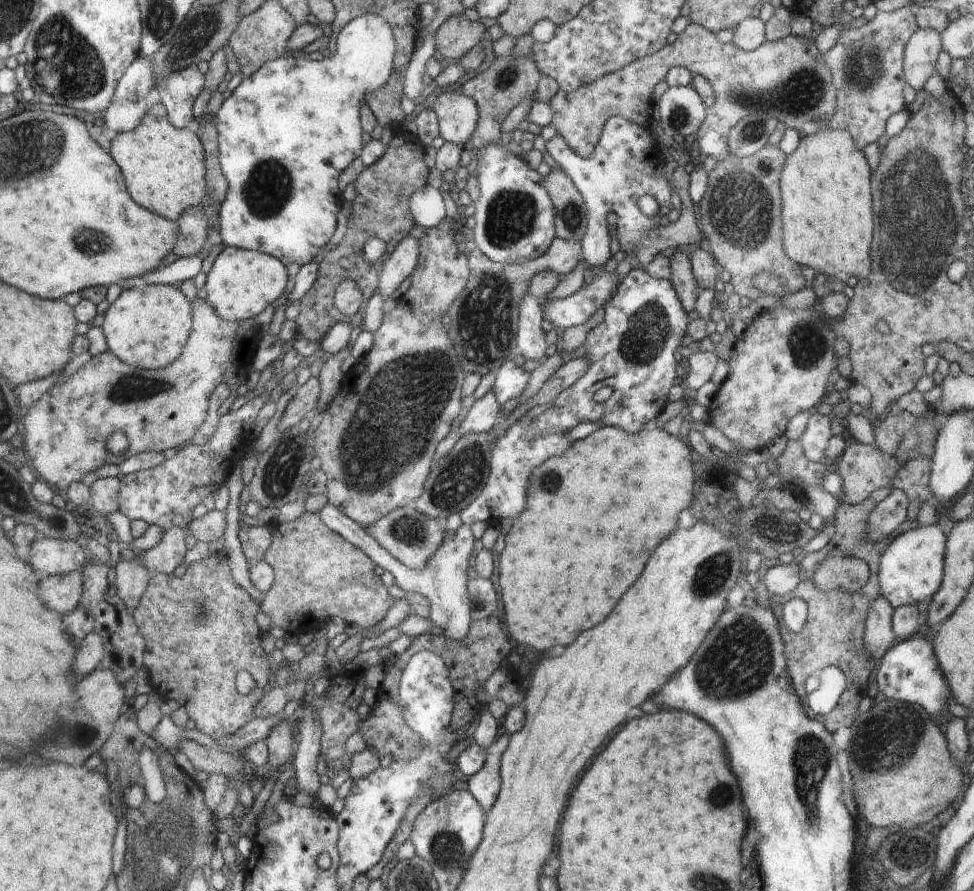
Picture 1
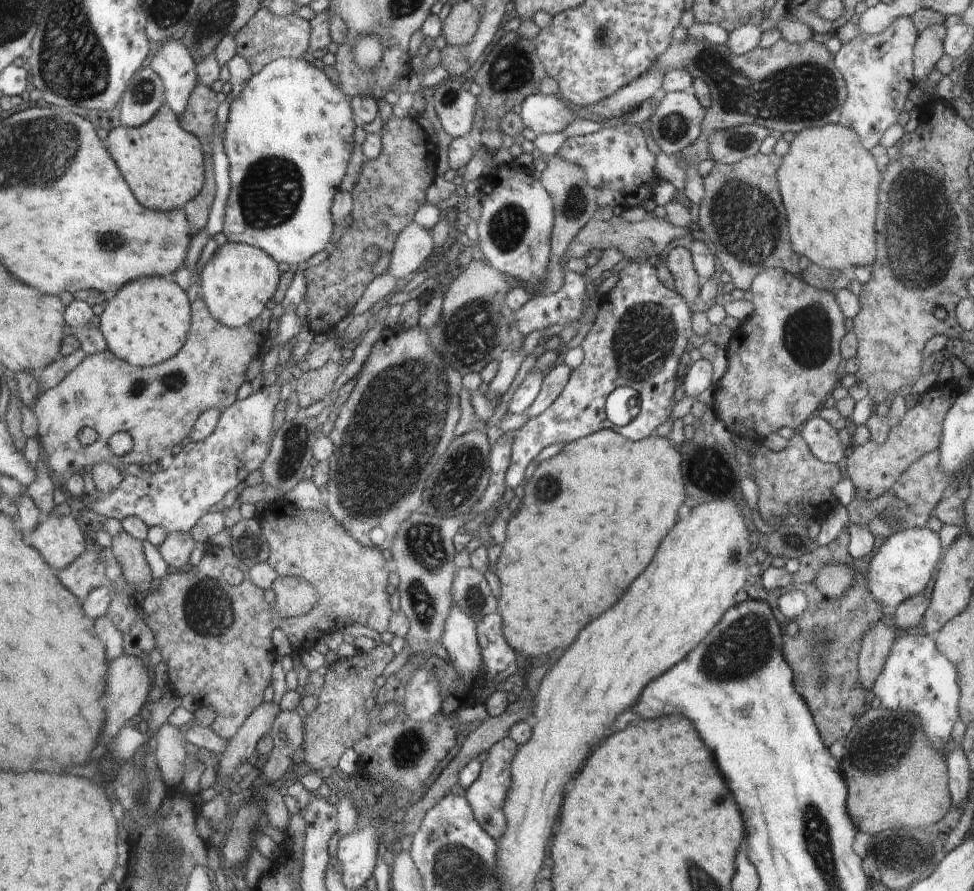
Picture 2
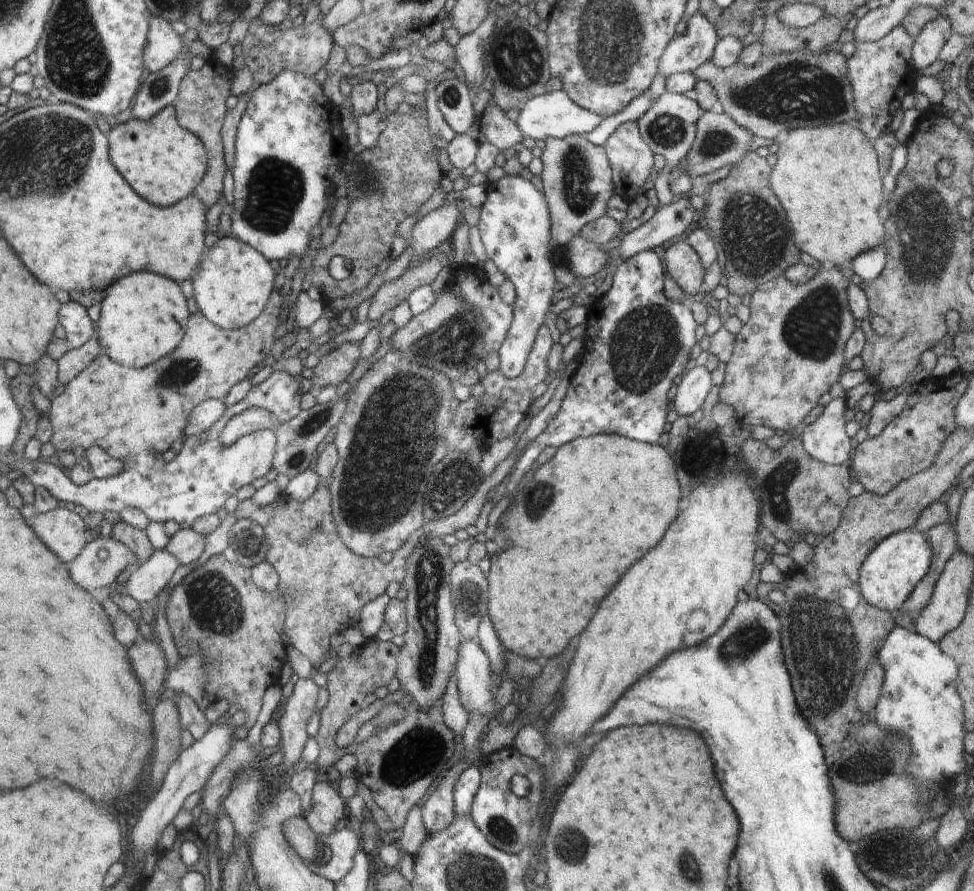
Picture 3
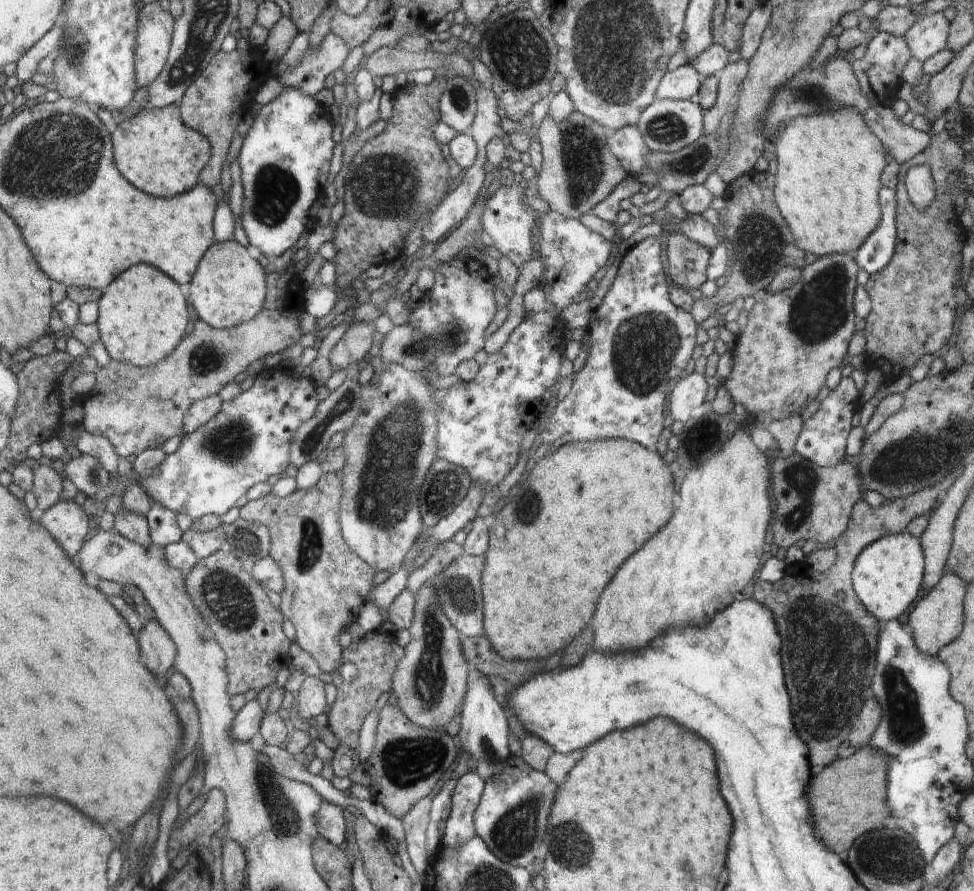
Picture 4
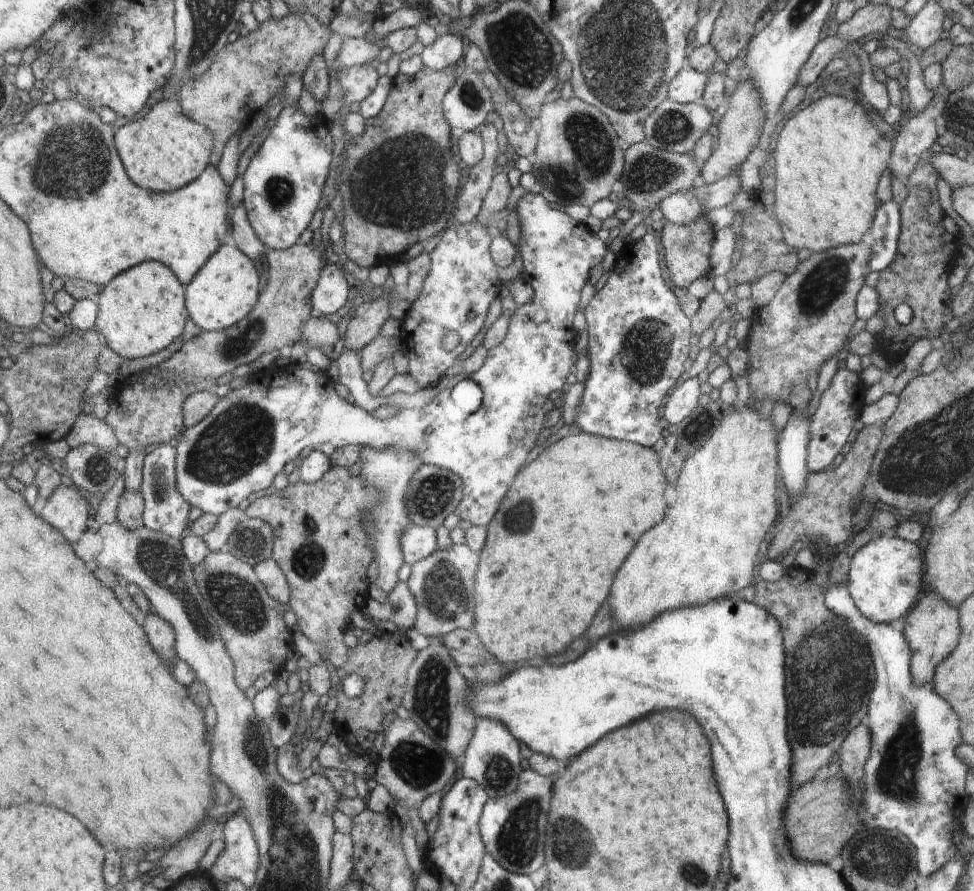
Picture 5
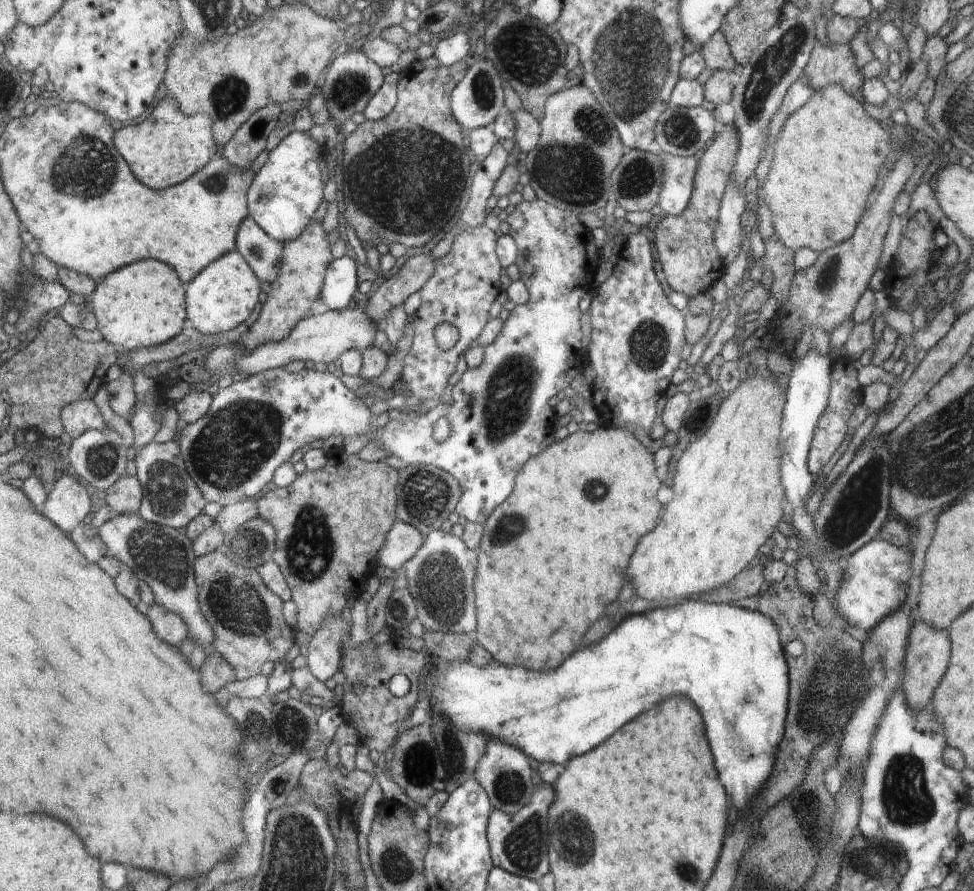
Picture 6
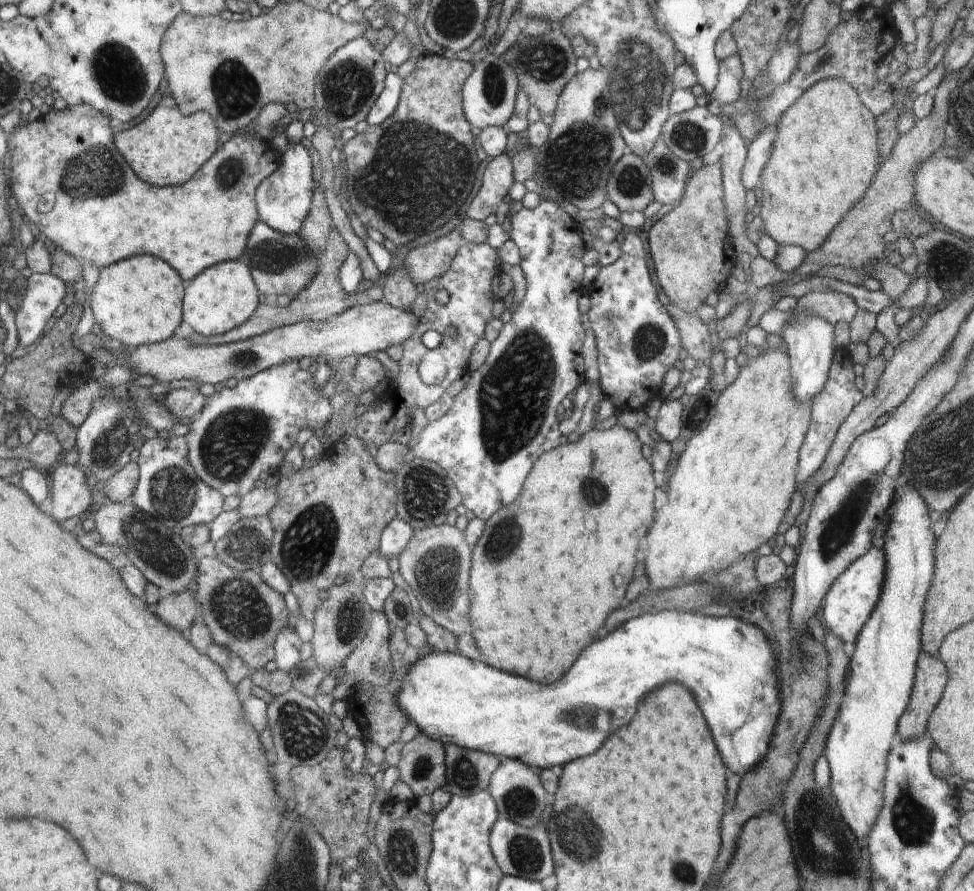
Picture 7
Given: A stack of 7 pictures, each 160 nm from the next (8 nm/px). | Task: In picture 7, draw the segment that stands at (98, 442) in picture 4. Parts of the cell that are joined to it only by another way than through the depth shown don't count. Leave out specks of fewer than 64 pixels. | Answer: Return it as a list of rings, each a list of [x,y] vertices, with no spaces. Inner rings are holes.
[[[88,379],[77,386],[73,385],[72,391],[61,406],[62,418],[78,428],[94,410],[101,390],[101,385],[93,379]]]

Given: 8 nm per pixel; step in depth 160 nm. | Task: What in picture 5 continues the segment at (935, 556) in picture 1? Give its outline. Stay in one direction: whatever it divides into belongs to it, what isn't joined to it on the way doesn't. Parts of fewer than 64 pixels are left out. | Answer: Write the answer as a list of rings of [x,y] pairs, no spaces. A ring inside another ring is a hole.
[[[893,533],[861,546],[851,558],[846,584],[858,612],[873,623],[890,625],[892,620],[902,618],[925,591],[922,559],[914,542],[897,538]]]

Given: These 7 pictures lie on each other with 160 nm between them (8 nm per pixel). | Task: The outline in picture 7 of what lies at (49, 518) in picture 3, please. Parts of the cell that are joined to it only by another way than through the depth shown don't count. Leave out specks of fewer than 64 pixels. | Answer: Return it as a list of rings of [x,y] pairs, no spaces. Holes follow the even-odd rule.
[[[61,463],[52,477],[52,511],[60,522],[80,516],[90,508],[90,488],[77,465]]]

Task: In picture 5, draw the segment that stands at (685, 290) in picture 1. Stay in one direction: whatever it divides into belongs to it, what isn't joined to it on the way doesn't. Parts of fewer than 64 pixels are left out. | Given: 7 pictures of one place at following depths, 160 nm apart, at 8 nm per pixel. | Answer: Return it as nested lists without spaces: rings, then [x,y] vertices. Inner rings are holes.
[[[704,216],[698,218],[692,224],[676,224],[668,222],[661,231],[662,246],[664,246],[664,256],[666,260],[667,274],[672,284],[680,291],[685,291],[696,278],[708,272],[712,264],[708,264],[710,246],[712,244],[712,224]]]

